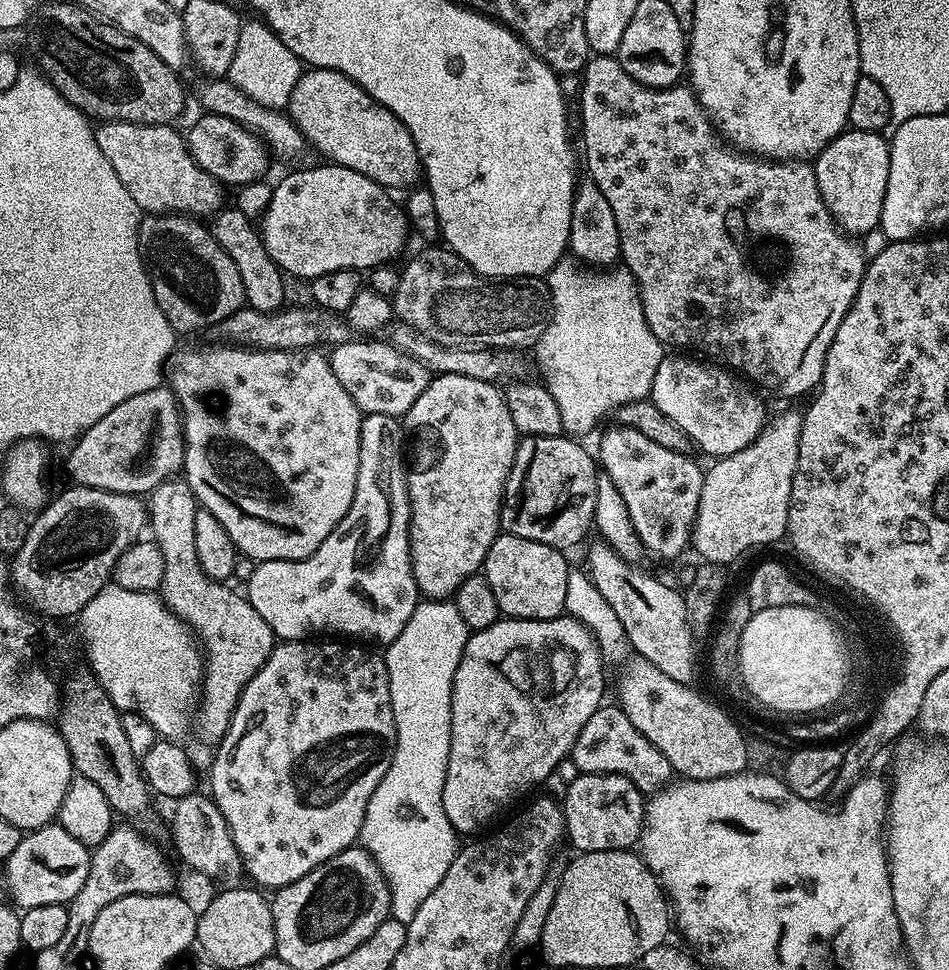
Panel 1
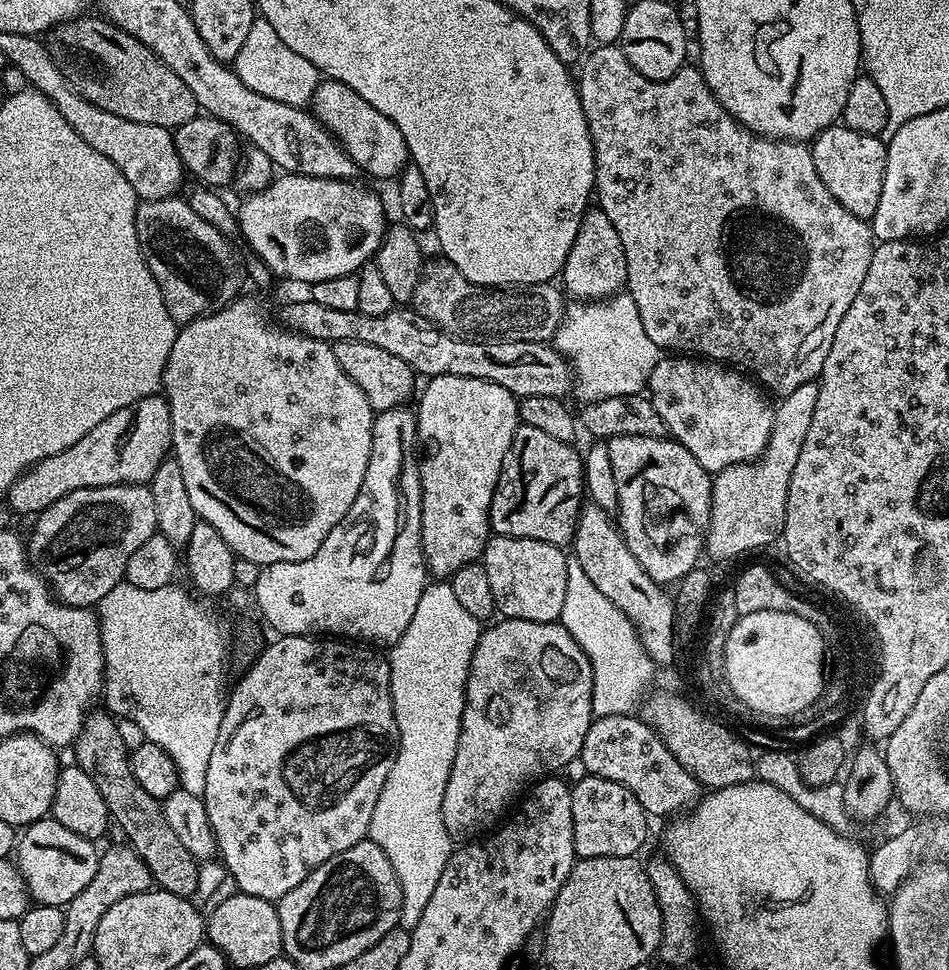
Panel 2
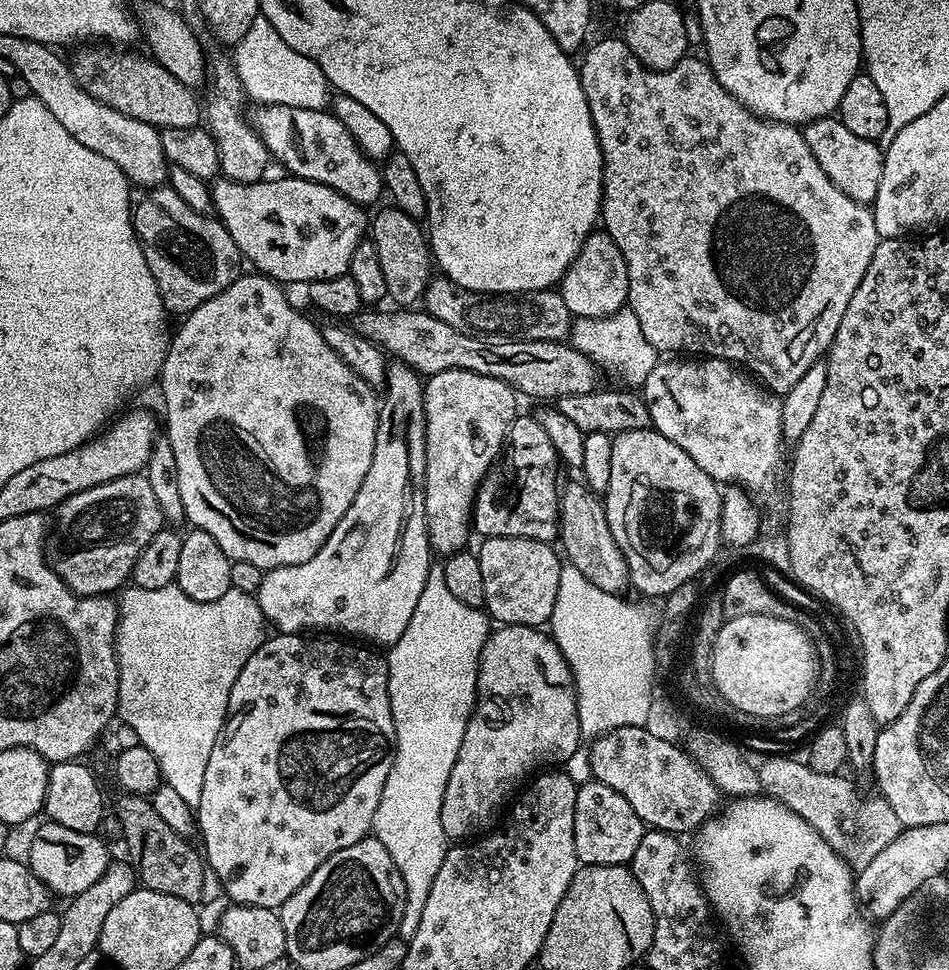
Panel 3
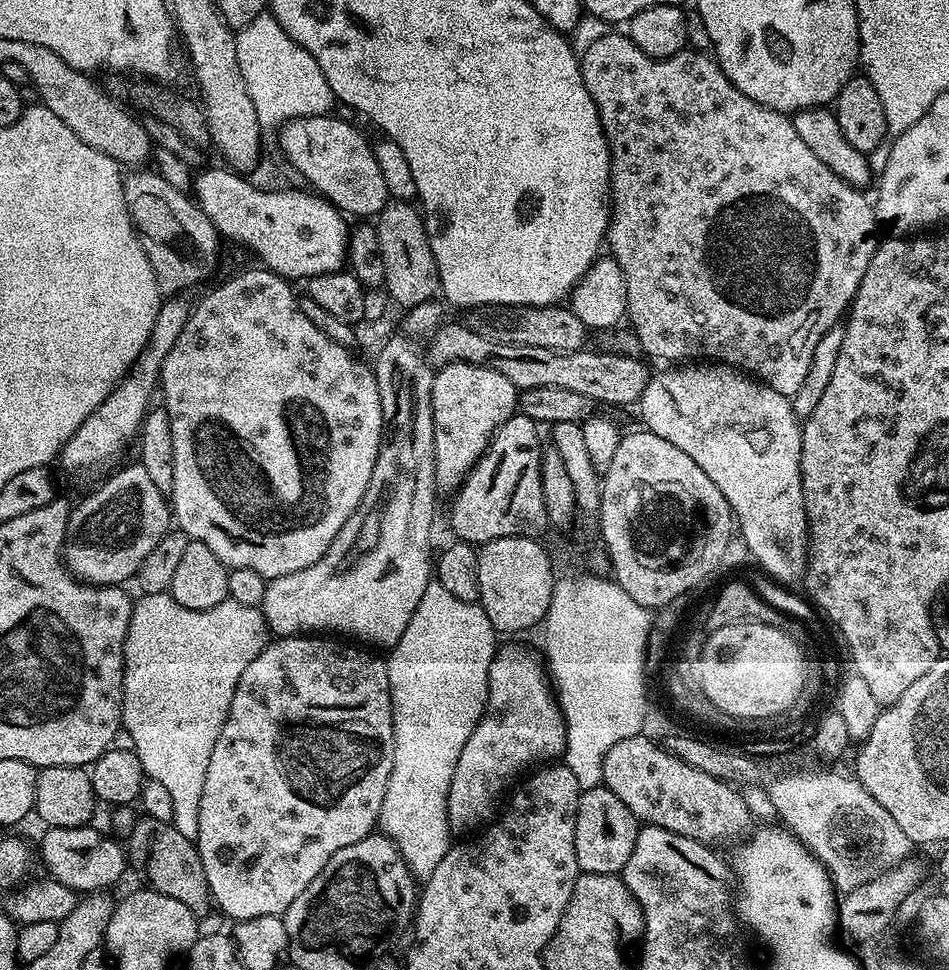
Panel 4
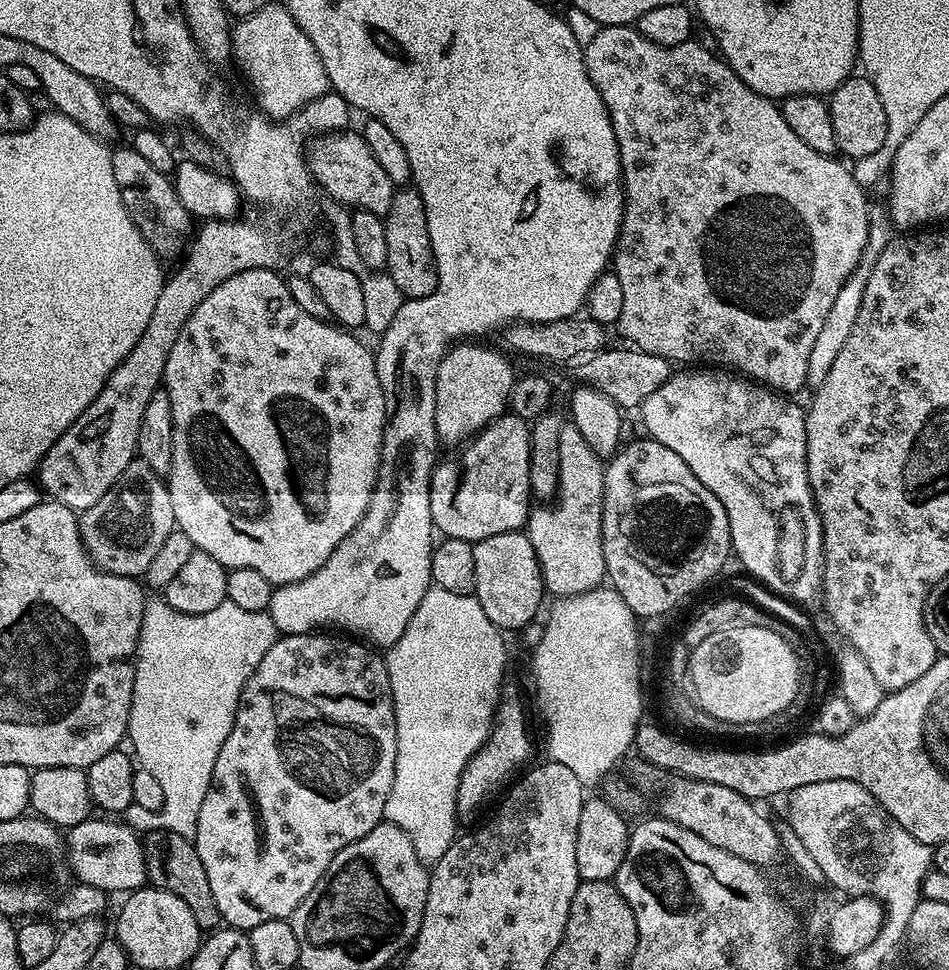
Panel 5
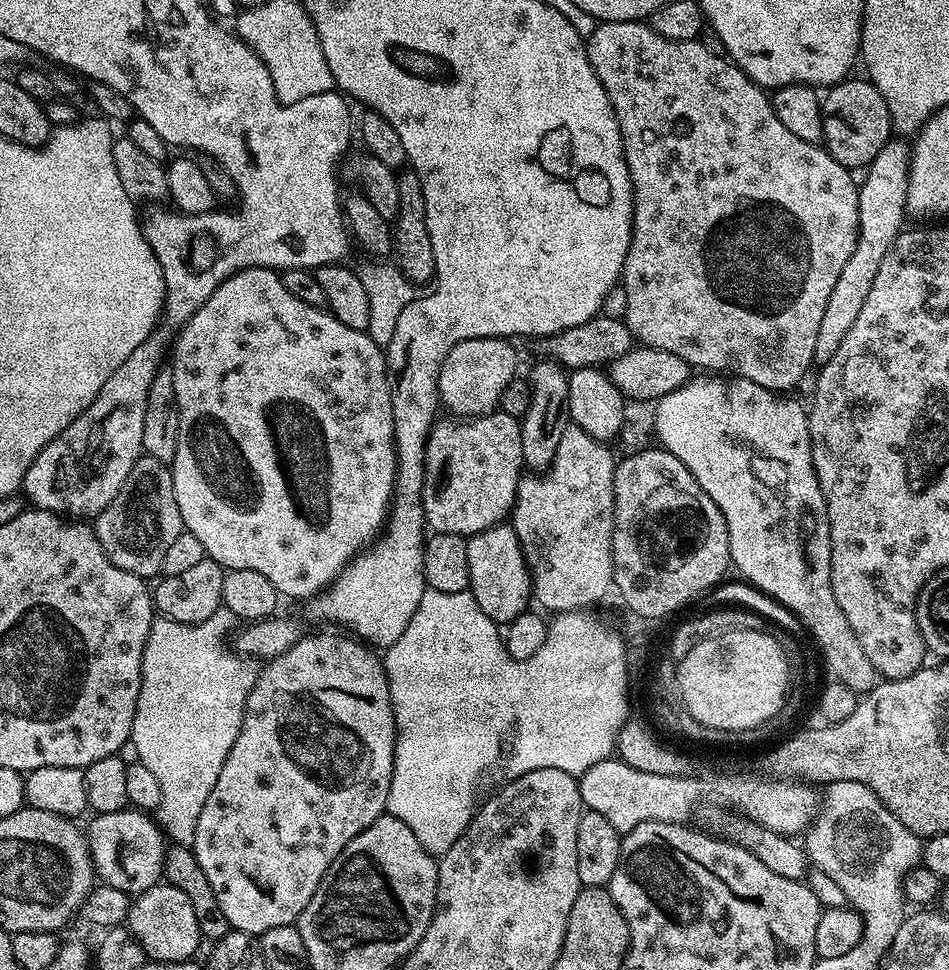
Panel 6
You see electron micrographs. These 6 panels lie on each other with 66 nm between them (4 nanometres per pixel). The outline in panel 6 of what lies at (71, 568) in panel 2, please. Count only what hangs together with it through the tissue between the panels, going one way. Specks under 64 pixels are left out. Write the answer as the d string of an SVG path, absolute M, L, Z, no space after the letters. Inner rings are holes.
M147 454L141 455L136 461L136 468L130 470L122 490L118 490L116 497L94 518L94 531L106 558L110 558L114 566L122 570L130 570L130 574L135 576L151 578L152 575L157 575L160 572L162 560L166 558L166 550L170 550L170 546L178 539L178 534L185 531L182 514L174 498L171 467L158 462L158 458Z

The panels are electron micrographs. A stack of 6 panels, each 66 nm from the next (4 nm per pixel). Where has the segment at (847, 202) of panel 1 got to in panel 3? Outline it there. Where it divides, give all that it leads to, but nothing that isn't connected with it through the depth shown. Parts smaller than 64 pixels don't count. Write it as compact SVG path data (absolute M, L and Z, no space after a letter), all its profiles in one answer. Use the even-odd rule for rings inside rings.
M838 118L811 120L803 125L806 146L810 146L810 154L818 158L818 166L826 170L826 178L838 186L838 190L854 198L859 204L871 205L878 194L878 182L882 182L882 166L884 153L881 145L874 140L858 138L858 134L846 130L846 126Z

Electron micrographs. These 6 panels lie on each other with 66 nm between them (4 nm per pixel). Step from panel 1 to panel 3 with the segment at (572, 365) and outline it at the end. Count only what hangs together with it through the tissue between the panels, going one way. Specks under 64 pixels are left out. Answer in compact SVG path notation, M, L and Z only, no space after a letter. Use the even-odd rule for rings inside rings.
M627 306L612 316L577 319L572 325L570 343L573 348L586 354L586 358L593 360L597 369L617 372L628 386L643 385L658 362L656 348L646 342L646 334L642 334L642 326L638 326L638 314L634 314Z

